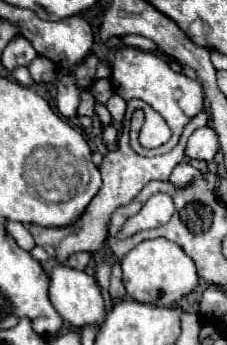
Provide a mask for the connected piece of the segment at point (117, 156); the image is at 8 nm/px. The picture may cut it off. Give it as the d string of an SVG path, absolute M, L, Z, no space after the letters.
M205 112L197 114L183 130L181 138L179 138L179 146L175 146L171 152L167 154L161 154L161 156L153 156L153 158L145 158L145 156L139 156L133 152L133 148L129 146L129 134L127 134L127 122L121 130L121 136L119 136L119 142L117 142L117 150L111 150L105 154L103 162L99 164L99 170L101 170L101 176L103 176L103 186L101 190L97 192L97 196L91 200L91 204L87 206L87 210L83 212L83 216L73 222L71 226L65 226L65 228L43 228L43 226L37 226L37 224L29 224L27 230L31 232L35 244L43 246L47 250L49 256L57 258L59 262L65 262L71 254L77 254L77 252L89 252L89 254L97 254L103 250L105 246L105 240L107 240L107 232L109 232L109 220L111 220L111 214L129 204L131 200L135 200L135 196L143 190L143 186L151 180L169 180L171 176L171 170L183 160L185 156L185 144L187 144L187 138L201 126L207 126L207 120L209 116Z

